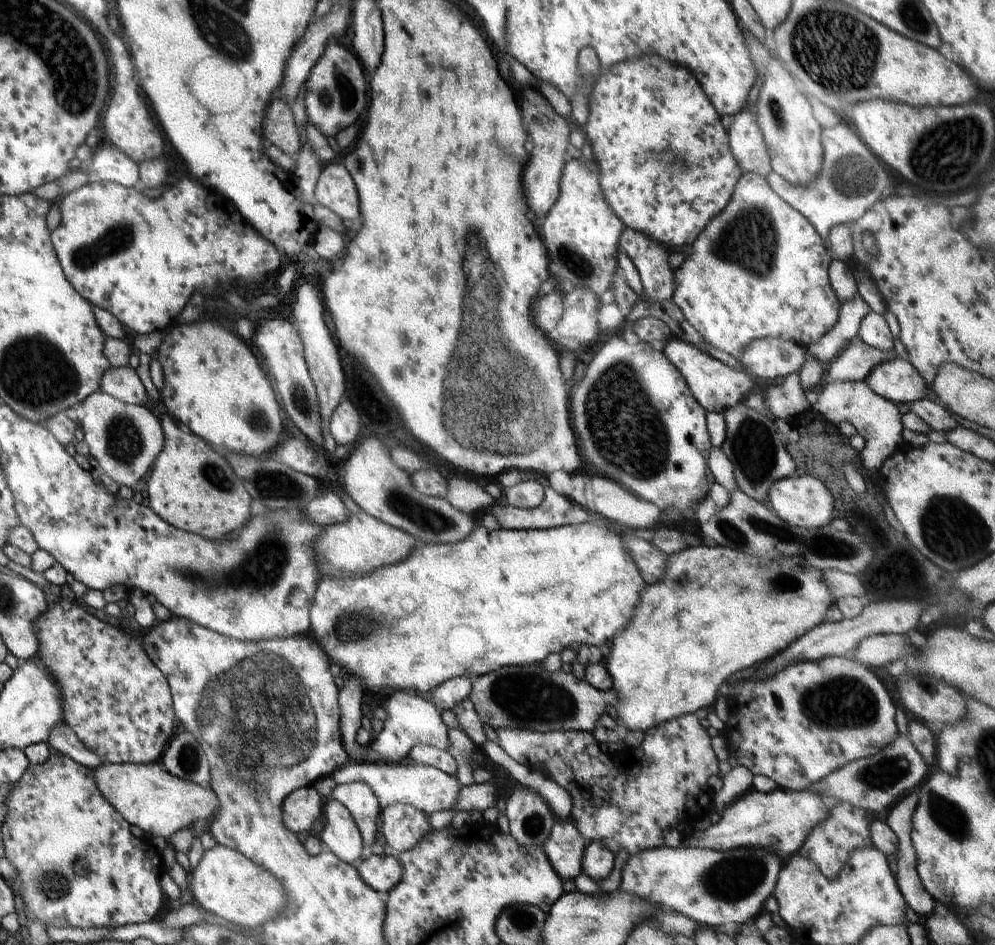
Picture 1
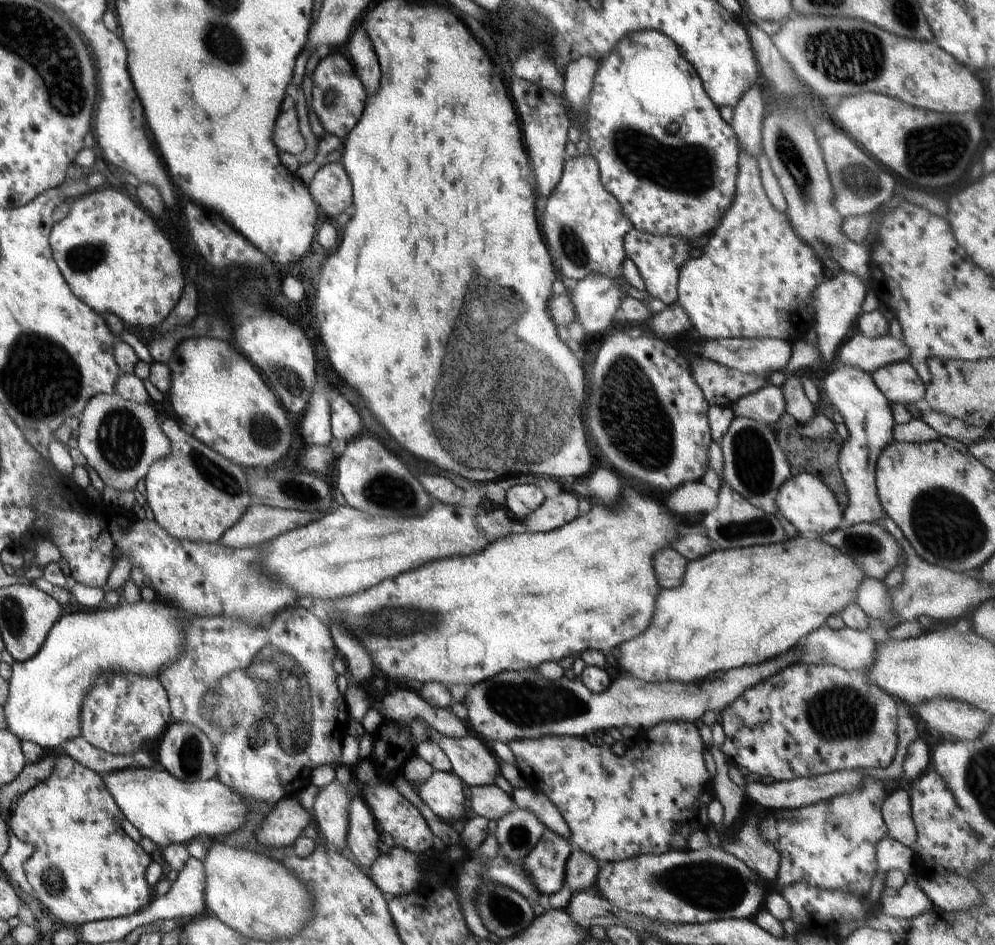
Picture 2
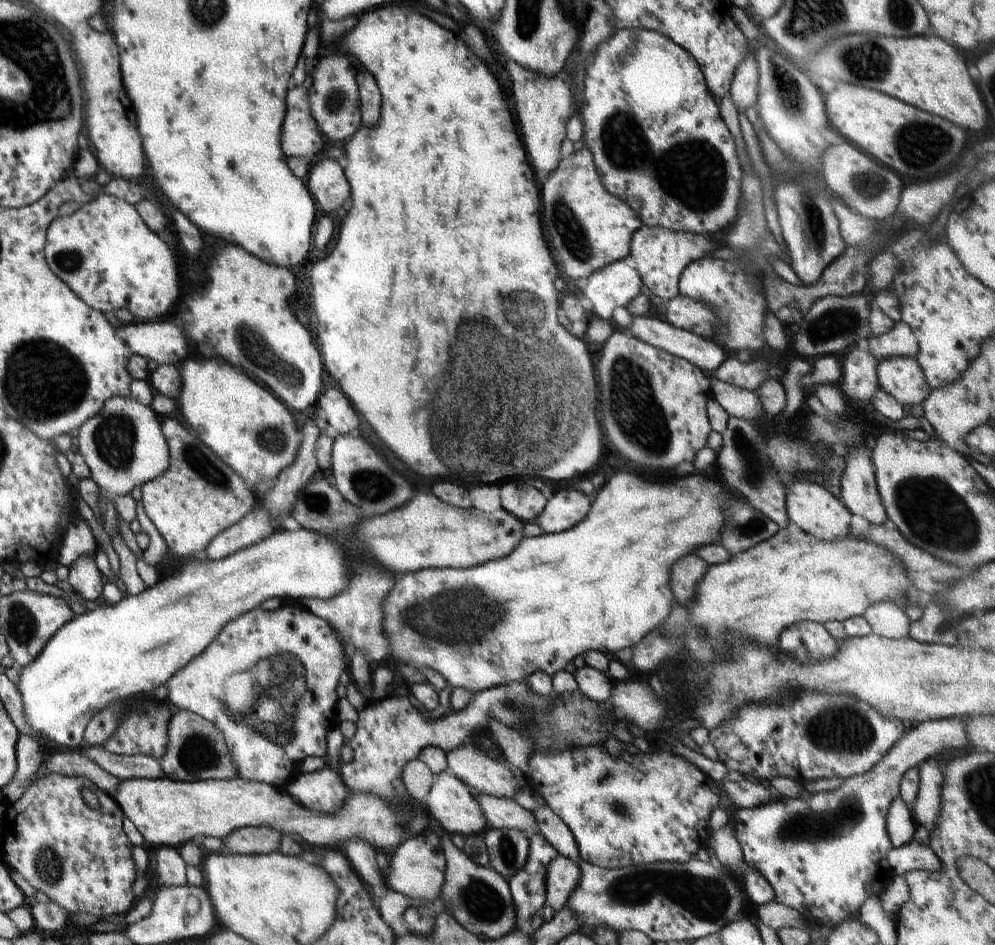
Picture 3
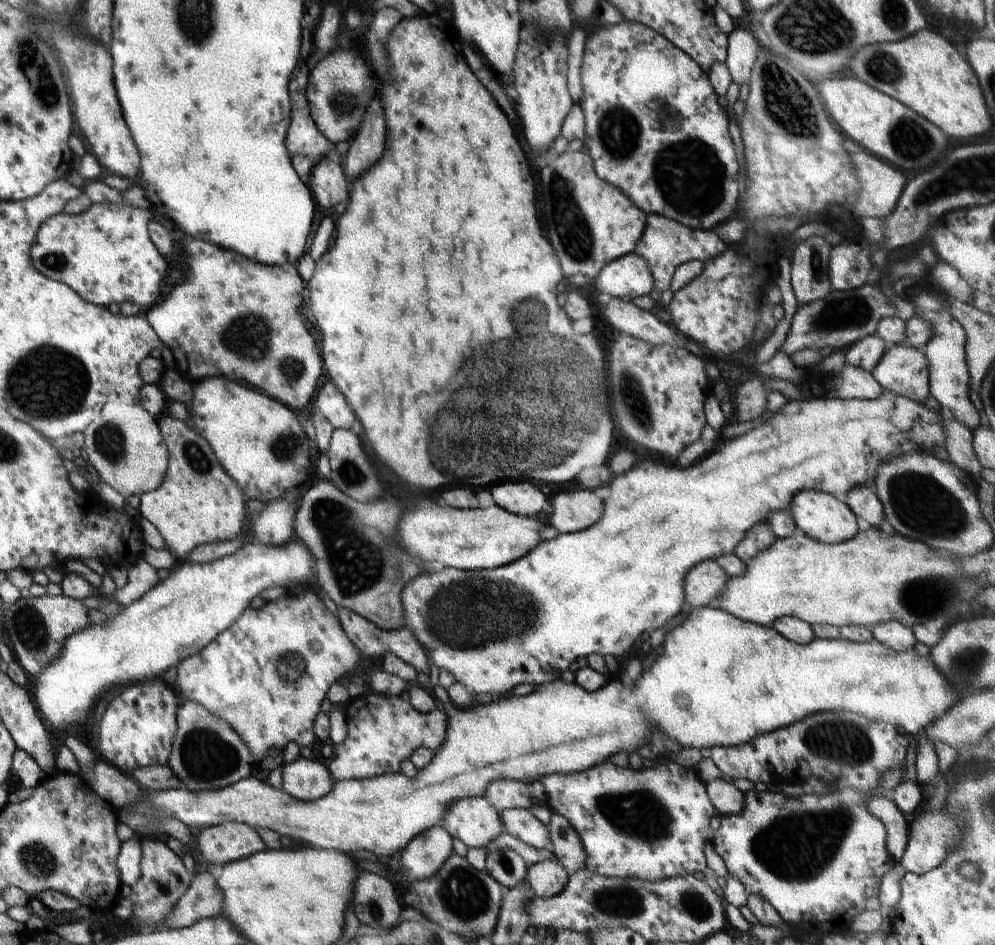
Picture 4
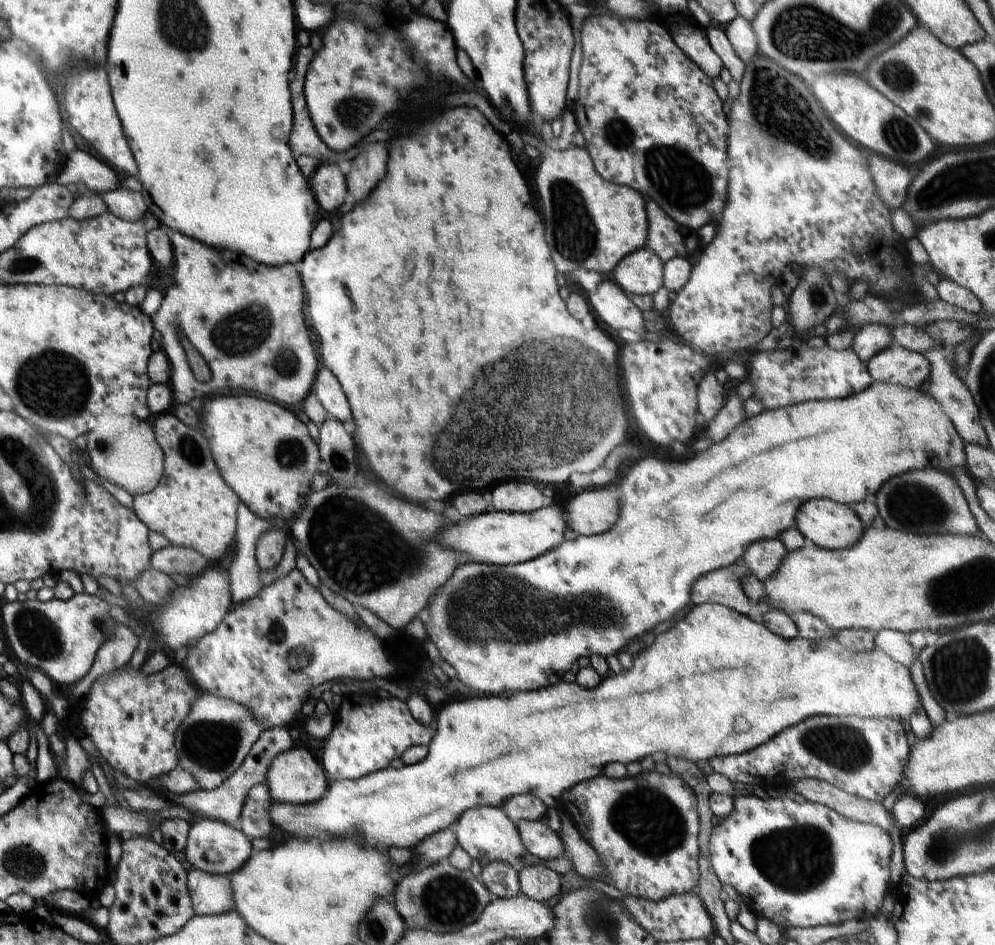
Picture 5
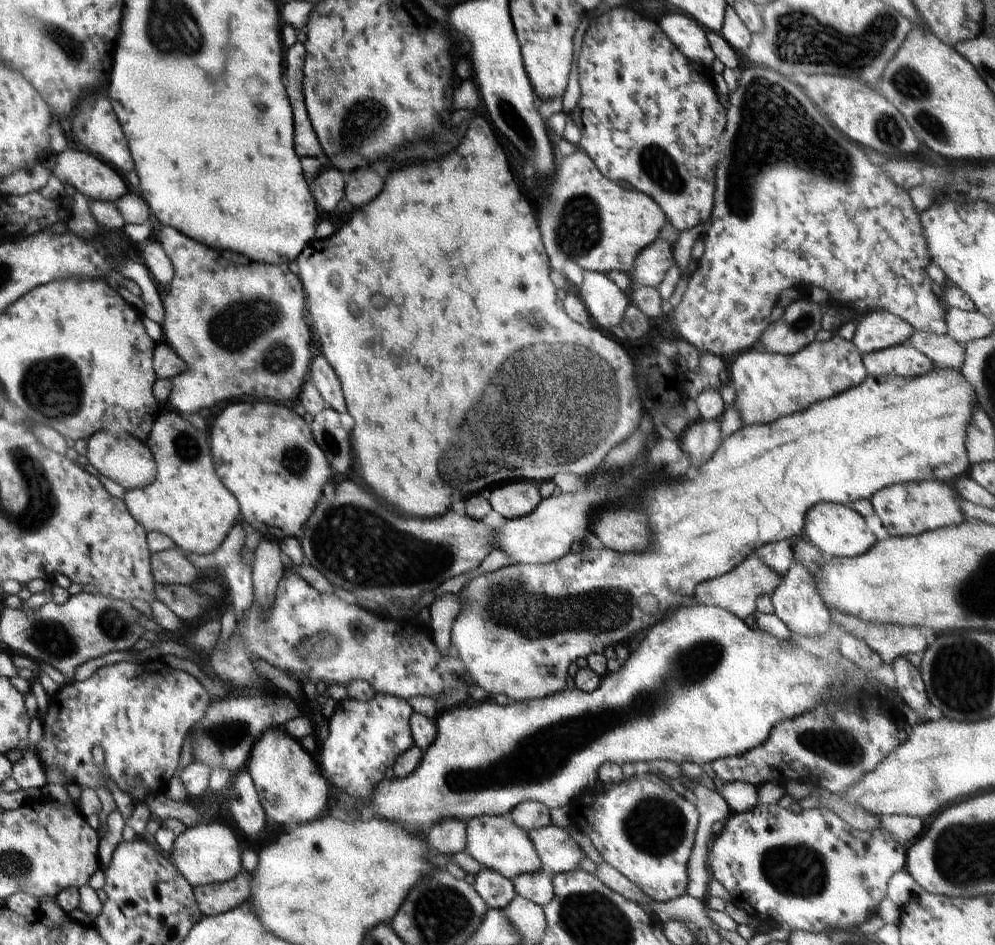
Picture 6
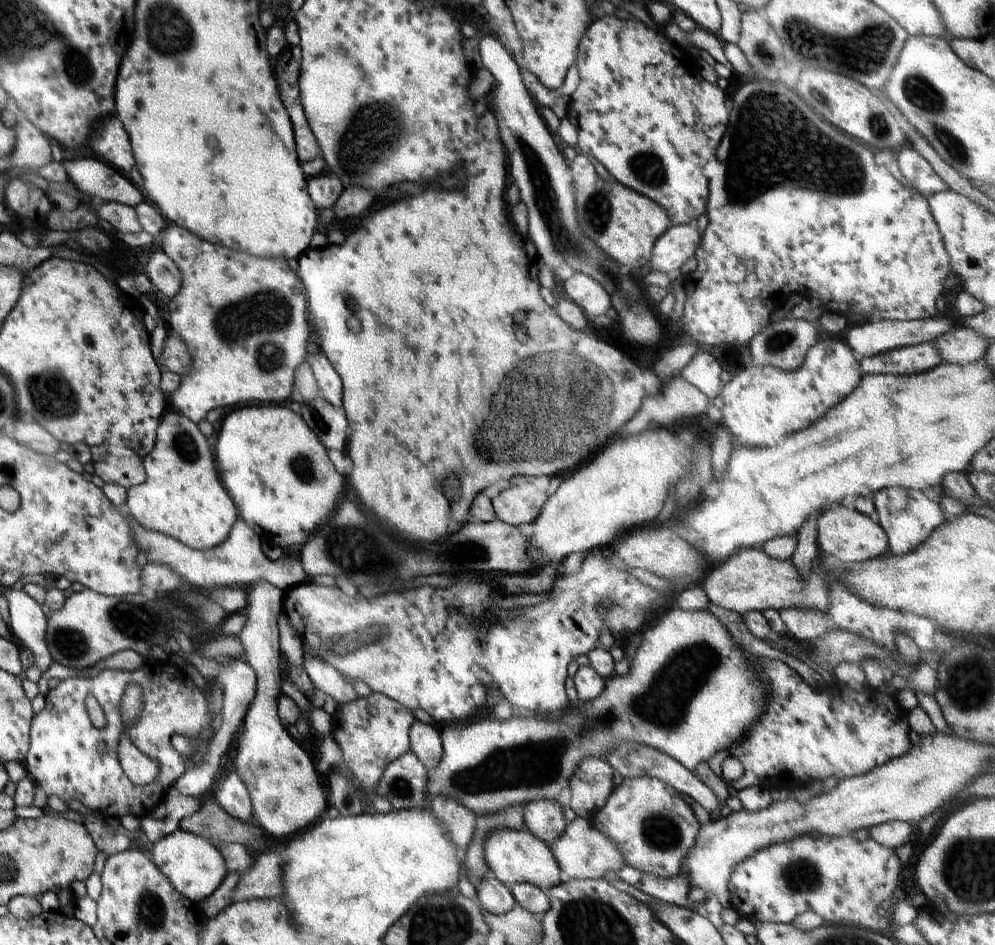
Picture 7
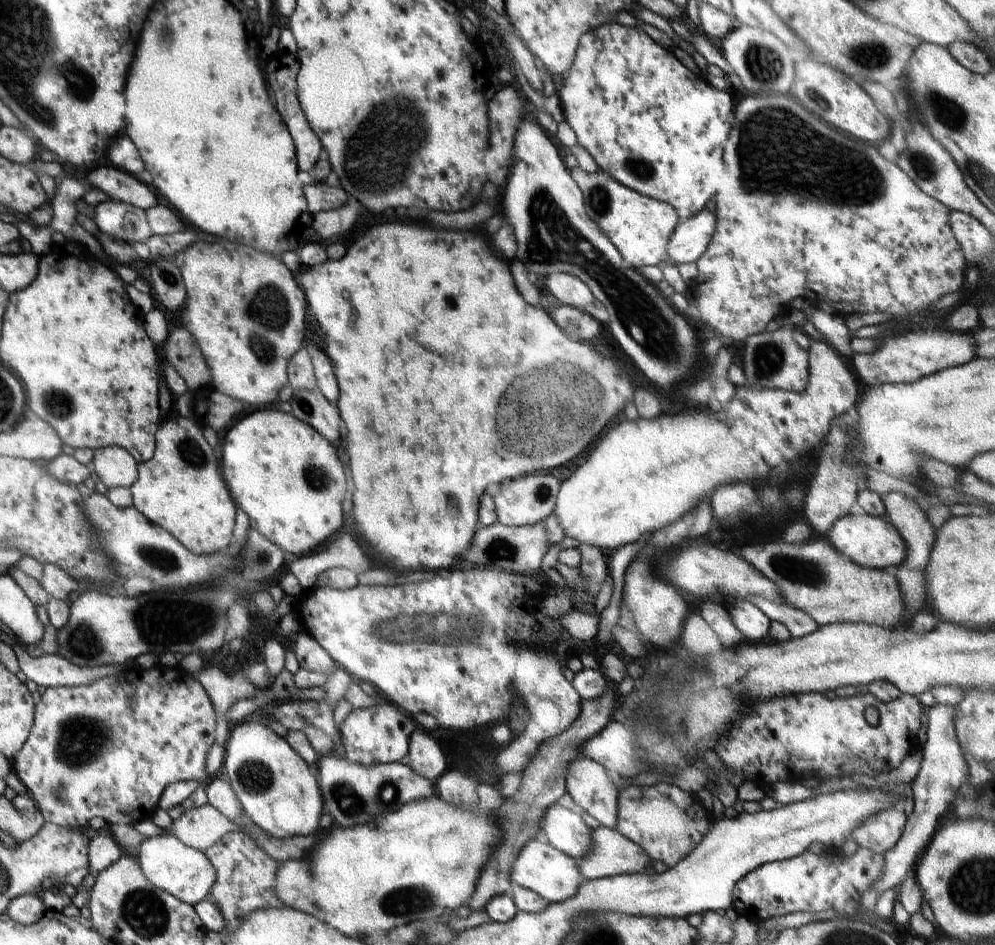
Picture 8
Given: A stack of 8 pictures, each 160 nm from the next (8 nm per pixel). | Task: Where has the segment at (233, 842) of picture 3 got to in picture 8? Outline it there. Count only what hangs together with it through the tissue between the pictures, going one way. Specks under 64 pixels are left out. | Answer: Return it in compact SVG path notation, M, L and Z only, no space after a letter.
M174 834L145 839L141 843L136 860L142 868L142 872L146 874L146 878L156 888L166 890L174 898L178 898L181 902L186 902L191 906L207 900L210 890L216 882L214 866L210 864L206 854L202 850L195 850L186 846Z

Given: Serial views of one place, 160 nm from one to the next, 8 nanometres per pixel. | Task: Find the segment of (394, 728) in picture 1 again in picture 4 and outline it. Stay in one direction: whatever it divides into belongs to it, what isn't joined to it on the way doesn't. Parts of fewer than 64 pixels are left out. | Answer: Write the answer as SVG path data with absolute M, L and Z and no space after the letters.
M500 779L489 783L485 792L486 798L501 813L506 809L530 810L538 802L547 803L547 794L540 781L530 784Z

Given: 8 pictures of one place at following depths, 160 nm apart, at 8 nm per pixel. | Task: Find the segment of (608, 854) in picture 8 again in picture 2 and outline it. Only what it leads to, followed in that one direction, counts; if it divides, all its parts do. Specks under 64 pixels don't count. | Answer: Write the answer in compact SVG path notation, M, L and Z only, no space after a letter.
M488 785L470 789L472 815L484 816L488 820L500 820L517 808L514 799L499 787Z

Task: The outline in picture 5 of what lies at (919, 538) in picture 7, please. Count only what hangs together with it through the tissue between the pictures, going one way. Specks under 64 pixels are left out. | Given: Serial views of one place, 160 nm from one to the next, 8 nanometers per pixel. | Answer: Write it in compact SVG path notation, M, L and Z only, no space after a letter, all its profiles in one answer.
M926 468L888 480L873 501L886 527L919 535L976 535L979 530L952 473Z

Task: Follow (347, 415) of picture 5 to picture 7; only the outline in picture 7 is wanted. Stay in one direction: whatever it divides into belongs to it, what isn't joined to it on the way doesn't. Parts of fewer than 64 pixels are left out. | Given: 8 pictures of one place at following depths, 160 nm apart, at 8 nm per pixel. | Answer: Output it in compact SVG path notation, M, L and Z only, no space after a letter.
M306 354L306 360L308 360L308 365L316 378L323 398L334 406L335 410L342 410L342 382L336 370L332 368L332 364L328 362L328 358L322 354Z

